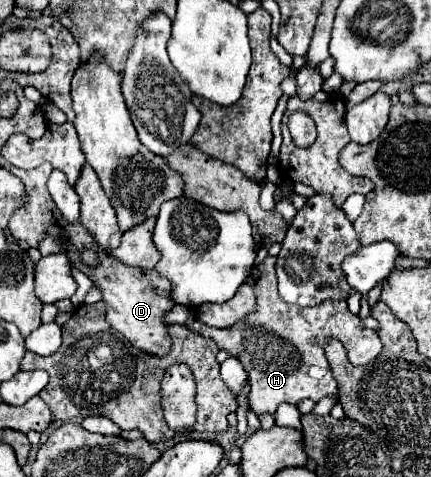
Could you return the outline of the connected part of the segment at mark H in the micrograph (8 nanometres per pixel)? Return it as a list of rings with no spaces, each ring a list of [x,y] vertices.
[[[266,257],[262,263],[254,265],[248,285],[254,289],[256,295],[256,309],[242,317],[238,323],[226,329],[206,327],[196,317],[190,317],[184,327],[190,331],[210,337],[218,349],[228,351],[230,357],[238,357],[244,365],[248,379],[250,379],[250,407],[256,415],[274,413],[280,403],[296,405],[302,399],[320,401],[322,397],[334,399],[338,395],[336,379],[332,377],[332,369],[324,357],[324,343],[328,337],[337,339],[344,345],[346,355],[354,366],[363,366],[376,359],[382,351],[382,341],[372,329],[366,329],[358,315],[348,311],[346,299],[340,301],[322,301],[314,307],[300,307],[290,305],[280,299],[276,289],[276,273],[274,273],[276,257]]]

